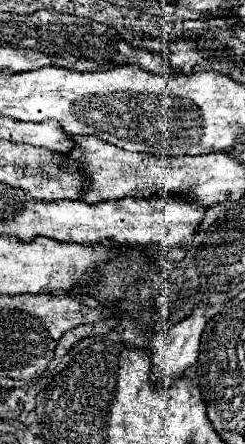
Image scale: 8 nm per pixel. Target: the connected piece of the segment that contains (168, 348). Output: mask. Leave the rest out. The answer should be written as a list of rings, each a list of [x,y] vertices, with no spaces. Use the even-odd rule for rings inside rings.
[[[196,303],[196,307],[192,309],[192,313],[176,323],[172,329],[168,331],[162,331],[156,339],[152,339],[150,343],[150,349],[152,349],[152,363],[154,363],[154,369],[152,369],[152,379],[162,387],[162,389],[168,389],[172,387],[172,381],[176,377],[180,377],[190,365],[196,363],[198,359],[198,349],[200,349],[200,337],[202,337],[202,331],[208,323],[208,309],[210,305],[208,303]]]

